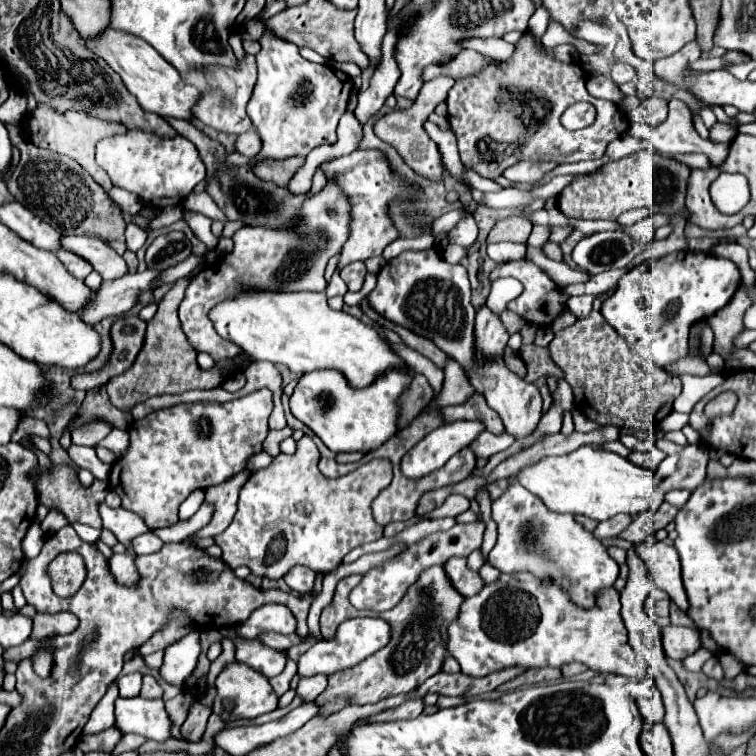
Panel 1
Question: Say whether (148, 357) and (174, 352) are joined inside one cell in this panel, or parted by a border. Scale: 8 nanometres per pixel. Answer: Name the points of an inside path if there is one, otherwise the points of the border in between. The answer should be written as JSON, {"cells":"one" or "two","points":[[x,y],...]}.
{"cells":"one","points":[[161,355]]}

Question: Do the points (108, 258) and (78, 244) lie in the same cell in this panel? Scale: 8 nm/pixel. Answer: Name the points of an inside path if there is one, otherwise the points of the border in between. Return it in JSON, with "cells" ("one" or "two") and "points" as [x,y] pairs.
{"cells":"one","points":[[103,255]]}

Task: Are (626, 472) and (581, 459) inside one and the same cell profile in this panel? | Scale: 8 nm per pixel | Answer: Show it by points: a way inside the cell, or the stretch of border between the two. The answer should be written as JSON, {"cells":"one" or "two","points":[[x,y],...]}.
{"cells":"one","points":[[602,473]]}

